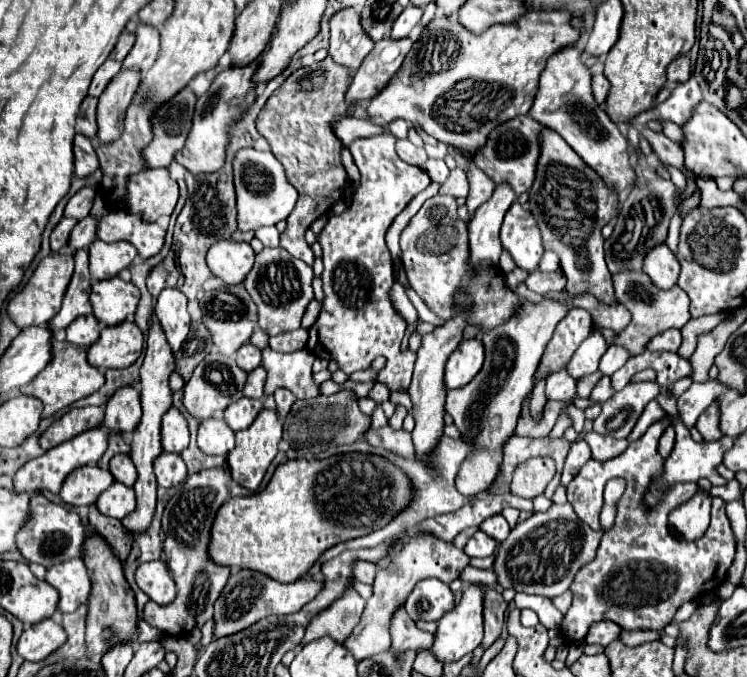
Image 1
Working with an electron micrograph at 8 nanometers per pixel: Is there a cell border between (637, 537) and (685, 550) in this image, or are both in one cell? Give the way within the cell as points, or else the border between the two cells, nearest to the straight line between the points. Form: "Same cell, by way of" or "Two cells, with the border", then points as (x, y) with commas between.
Same cell, by way of (661, 546)

